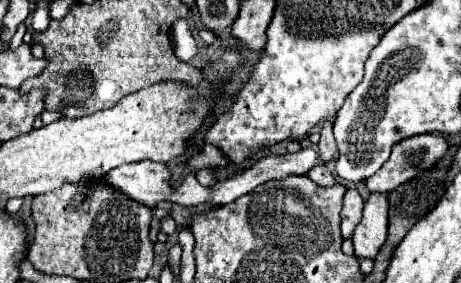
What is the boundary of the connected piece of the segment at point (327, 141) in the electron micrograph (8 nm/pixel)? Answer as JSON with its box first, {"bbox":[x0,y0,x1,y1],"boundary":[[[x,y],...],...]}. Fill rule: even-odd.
{"bbox":[319,136,337,164],"boundary":[[[321,136],[321,142],[319,142],[319,156],[323,160],[323,164],[331,164],[335,162],[335,156],[337,156],[337,144],[335,144],[335,138],[333,136]]]}

